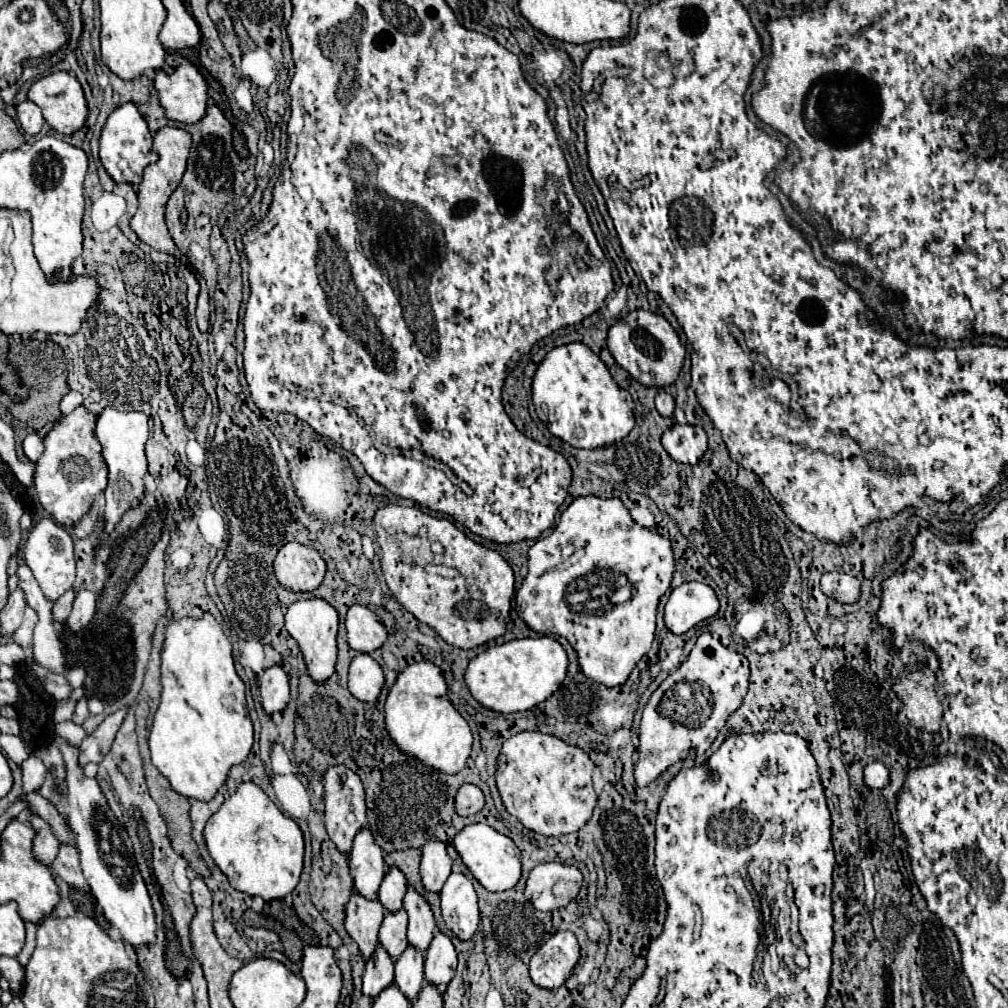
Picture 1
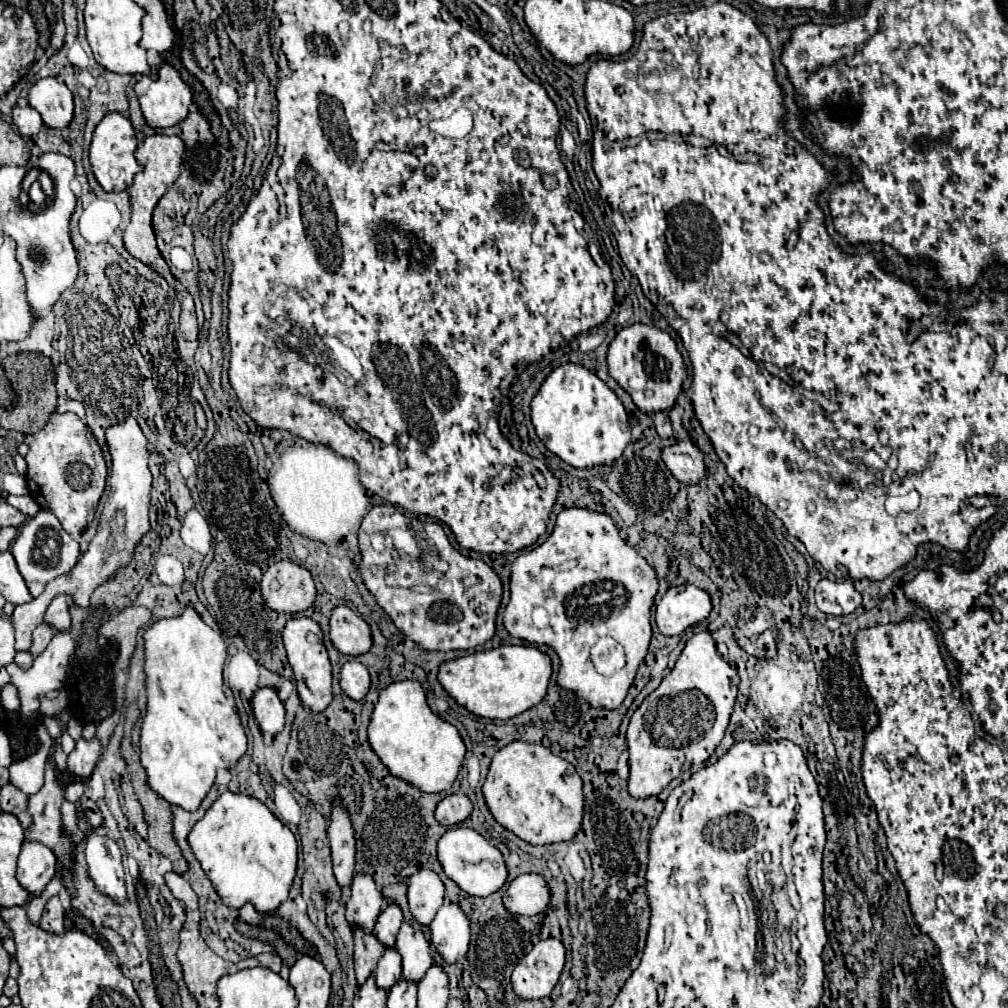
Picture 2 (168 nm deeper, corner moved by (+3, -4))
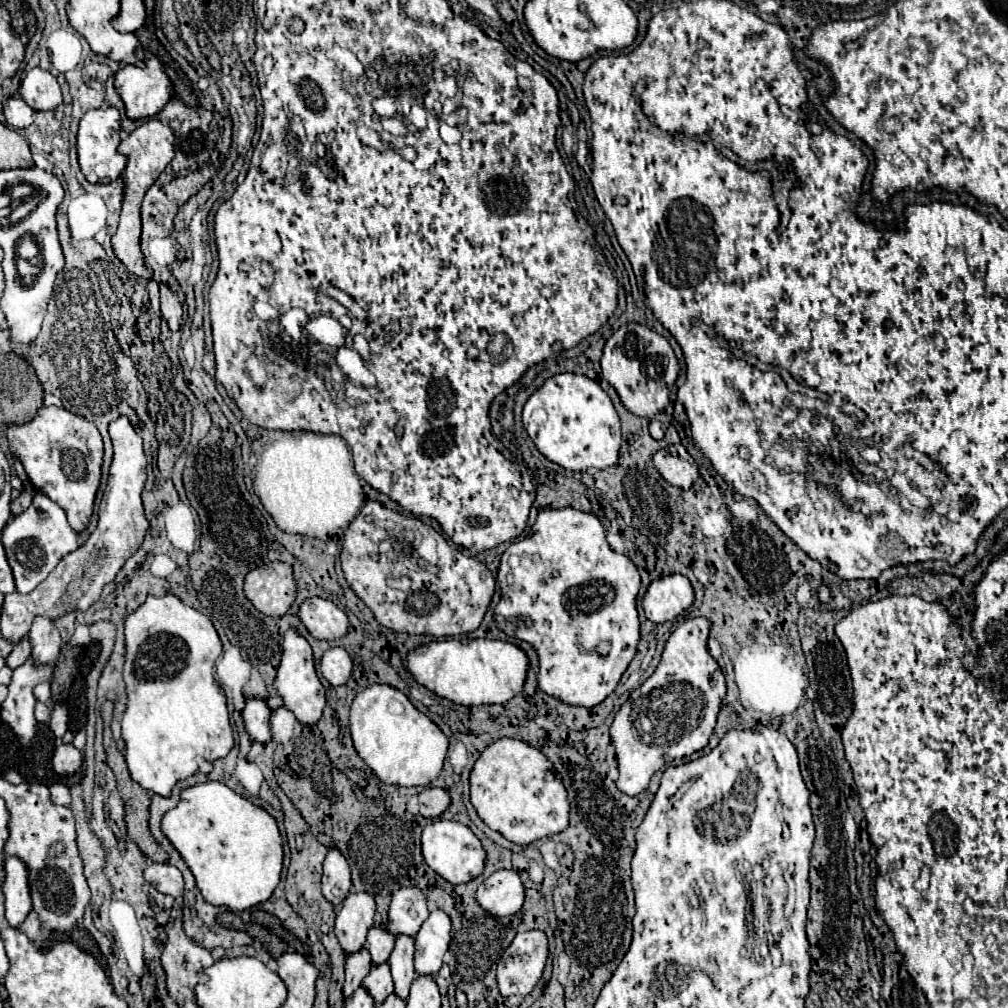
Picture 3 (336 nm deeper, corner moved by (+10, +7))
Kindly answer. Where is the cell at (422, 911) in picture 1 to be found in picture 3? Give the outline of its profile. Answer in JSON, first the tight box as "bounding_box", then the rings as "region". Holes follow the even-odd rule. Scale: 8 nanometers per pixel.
{"bounding_box":[389,937,415,1001],"region":[[[397,937],[395,949],[389,957],[389,969],[395,983],[395,995],[403,1001],[409,997],[409,987],[415,981],[415,969],[411,965],[413,961],[413,939],[411,937]]]}

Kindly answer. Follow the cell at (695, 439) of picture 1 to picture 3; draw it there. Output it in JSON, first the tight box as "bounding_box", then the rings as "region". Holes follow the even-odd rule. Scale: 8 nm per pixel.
{"bounding_box":[653,445,699,491],"region":[[[671,445],[659,449],[653,455],[653,465],[669,485],[679,487],[683,491],[691,489],[699,477],[697,463],[693,461],[693,457],[687,453],[683,445]]]}

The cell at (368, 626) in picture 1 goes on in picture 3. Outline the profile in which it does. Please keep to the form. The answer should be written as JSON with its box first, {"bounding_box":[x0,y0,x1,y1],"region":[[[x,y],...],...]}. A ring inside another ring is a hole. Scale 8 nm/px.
{"bounding_box":[299,597,347,641],"region":[[[311,597],[299,607],[299,619],[315,639],[335,641],[347,633],[347,615],[329,599]]]}

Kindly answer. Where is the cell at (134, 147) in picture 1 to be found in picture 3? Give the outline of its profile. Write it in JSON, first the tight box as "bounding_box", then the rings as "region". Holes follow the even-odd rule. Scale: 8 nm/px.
{"bounding_box":[77,107,127,183],"region":[[[115,107],[91,109],[91,113],[83,115],[77,131],[77,155],[81,173],[89,183],[111,183],[123,173],[127,159],[117,153],[119,141],[121,141],[121,123],[119,123],[119,111]]]}

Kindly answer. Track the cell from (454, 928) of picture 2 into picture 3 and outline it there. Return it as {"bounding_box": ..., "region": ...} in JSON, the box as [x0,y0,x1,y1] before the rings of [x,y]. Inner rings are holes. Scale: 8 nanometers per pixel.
{"bounding_box":[415,909,451,977],"region":[[[433,909],[415,937],[415,971],[417,975],[433,977],[441,965],[451,941],[451,919]]]}

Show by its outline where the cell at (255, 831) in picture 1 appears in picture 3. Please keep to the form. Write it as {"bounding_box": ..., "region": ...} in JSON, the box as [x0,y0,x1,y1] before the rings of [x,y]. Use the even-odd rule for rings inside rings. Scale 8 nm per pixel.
{"bounding_box":[161,781,283,913],"region":[[[207,781],[181,791],[179,803],[161,817],[161,831],[179,851],[195,877],[195,885],[203,899],[217,907],[227,907],[233,913],[265,903],[281,877],[283,839],[275,819],[249,799],[243,799],[223,783]]]}

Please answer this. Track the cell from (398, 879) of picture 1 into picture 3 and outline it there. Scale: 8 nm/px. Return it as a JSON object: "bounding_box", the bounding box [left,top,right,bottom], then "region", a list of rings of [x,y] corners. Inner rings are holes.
{"bounding_box":[367,927,393,967],"region":[[[373,927],[371,933],[367,935],[367,951],[371,955],[371,961],[373,961],[373,967],[379,967],[383,963],[387,963],[391,951],[393,951],[393,937],[391,933],[385,931],[385,927]]]}

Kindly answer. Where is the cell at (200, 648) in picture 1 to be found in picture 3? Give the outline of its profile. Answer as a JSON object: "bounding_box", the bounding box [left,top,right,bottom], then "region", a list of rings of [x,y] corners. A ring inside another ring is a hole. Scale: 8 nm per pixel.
{"bounding_box":[121,593,233,797],"region":[[[167,593],[163,597],[149,595],[141,607],[127,615],[125,649],[127,709],[121,721],[125,761],[133,781],[147,791],[169,797],[175,781],[197,771],[199,759],[217,761],[233,747],[225,693],[213,677],[221,639],[209,617]]]}

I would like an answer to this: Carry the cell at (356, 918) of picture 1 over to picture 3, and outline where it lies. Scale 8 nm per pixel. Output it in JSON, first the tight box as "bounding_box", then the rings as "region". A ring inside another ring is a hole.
{"bounding_box":[343,949,371,1001],"region":[[[361,949],[359,953],[353,953],[347,957],[345,963],[345,983],[343,983],[343,997],[349,1001],[353,993],[361,987],[363,979],[371,971],[371,957],[367,957],[367,949]]]}

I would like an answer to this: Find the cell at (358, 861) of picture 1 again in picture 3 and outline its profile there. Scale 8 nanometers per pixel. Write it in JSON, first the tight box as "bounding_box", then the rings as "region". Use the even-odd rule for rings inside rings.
{"bounding_box":[335,893,375,955],"region":[[[351,893],[337,913],[335,935],[347,955],[365,947],[367,931],[373,927],[375,899],[369,893]]]}

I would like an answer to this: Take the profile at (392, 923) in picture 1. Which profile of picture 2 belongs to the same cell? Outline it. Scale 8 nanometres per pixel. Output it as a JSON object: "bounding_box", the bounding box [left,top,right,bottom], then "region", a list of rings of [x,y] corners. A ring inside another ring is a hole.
{"bounding_box":[376,946,402,990],"region":[[[386,946],[382,958],[378,960],[376,984],[388,990],[390,984],[394,984],[394,980],[398,980],[398,976],[402,976],[402,958],[400,958],[396,946]]]}

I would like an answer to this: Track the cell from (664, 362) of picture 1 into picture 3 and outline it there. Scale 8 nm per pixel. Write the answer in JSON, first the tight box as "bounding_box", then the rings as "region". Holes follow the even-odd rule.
{"bounding_box":[601,323,679,419],"region":[[[639,323],[621,325],[609,337],[603,349],[601,369],[601,377],[607,379],[609,385],[617,391],[621,403],[633,415],[645,419],[653,419],[657,413],[665,411],[665,407],[669,405],[669,391],[679,375],[679,363],[669,341],[653,329]]]}

